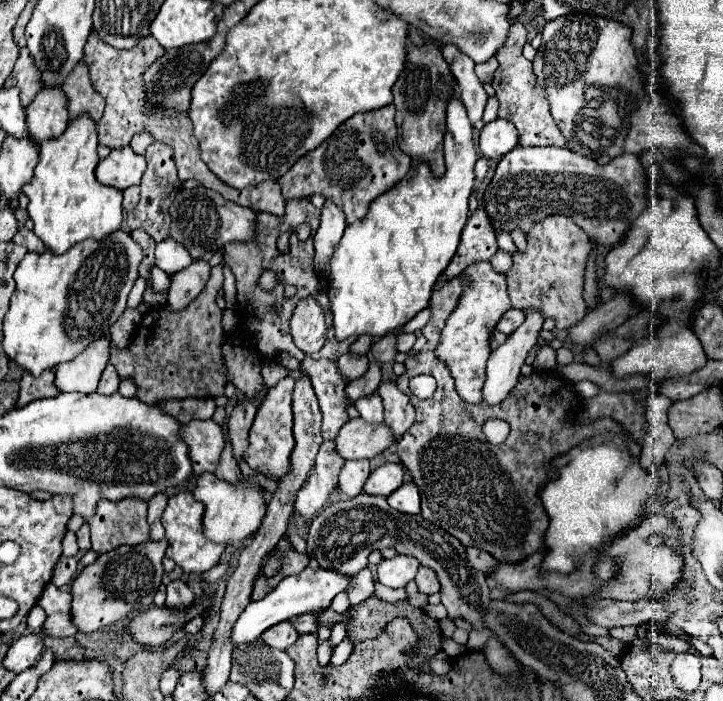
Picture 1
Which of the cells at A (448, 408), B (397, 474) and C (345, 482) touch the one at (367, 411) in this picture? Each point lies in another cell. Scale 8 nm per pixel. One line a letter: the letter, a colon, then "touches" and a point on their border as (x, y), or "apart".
A: apart
B: apart
C: apart

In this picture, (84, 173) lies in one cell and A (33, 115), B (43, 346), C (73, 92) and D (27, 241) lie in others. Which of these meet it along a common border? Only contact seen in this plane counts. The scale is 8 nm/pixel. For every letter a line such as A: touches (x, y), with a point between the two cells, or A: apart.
A: touches (55, 137)
B: touches (81, 242)
C: touches (80, 116)
D: touches (40, 239)

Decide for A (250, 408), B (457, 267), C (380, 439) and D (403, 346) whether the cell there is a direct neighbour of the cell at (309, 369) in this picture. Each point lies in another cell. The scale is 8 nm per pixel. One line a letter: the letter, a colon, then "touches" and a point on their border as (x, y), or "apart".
A: apart
B: apart
C: touches (340, 428)
D: apart

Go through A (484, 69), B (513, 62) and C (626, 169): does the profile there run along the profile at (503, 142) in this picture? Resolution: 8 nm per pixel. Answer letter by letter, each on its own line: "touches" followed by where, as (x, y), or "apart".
A: apart
B: touches (514, 127)
C: touches (508, 152)

